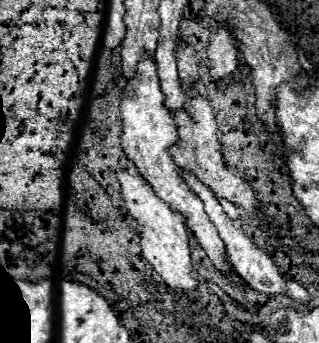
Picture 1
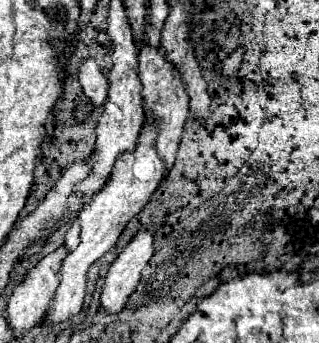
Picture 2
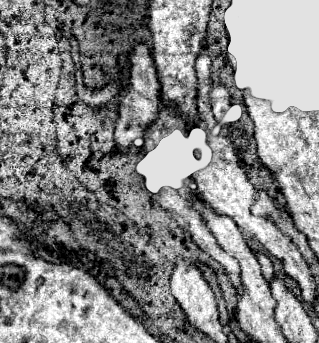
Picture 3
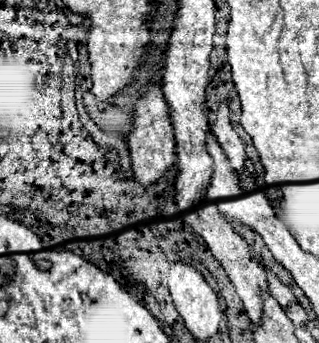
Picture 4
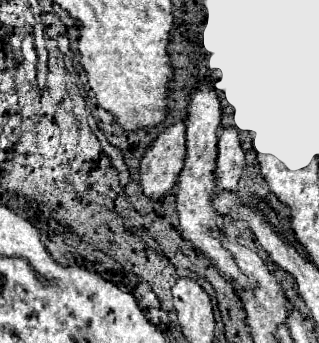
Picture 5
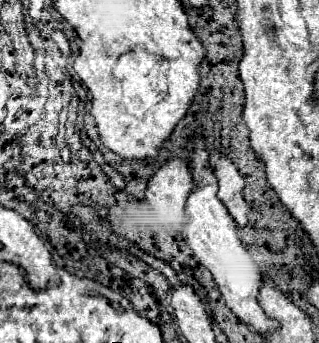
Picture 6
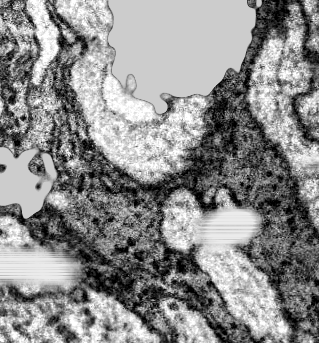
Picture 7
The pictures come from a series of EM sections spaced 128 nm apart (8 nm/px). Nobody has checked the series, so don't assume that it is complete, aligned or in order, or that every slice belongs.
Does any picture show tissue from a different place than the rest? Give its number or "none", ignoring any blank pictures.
none

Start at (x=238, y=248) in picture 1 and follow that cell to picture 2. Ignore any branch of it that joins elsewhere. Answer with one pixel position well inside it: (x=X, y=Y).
(x=28, y=303)

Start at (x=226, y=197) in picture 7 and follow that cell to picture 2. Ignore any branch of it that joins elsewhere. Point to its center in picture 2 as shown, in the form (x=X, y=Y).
(x=94, y=87)

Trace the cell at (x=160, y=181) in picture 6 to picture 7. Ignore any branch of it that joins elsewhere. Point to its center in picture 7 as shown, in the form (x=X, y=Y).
(x=183, y=218)

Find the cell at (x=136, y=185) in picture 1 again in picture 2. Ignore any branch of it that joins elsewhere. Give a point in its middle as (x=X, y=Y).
(x=122, y=278)

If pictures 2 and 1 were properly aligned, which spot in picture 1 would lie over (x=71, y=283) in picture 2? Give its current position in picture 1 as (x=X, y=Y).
(x=238, y=282)

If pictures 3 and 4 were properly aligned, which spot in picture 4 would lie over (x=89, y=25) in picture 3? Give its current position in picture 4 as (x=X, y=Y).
(x=90, y=33)

